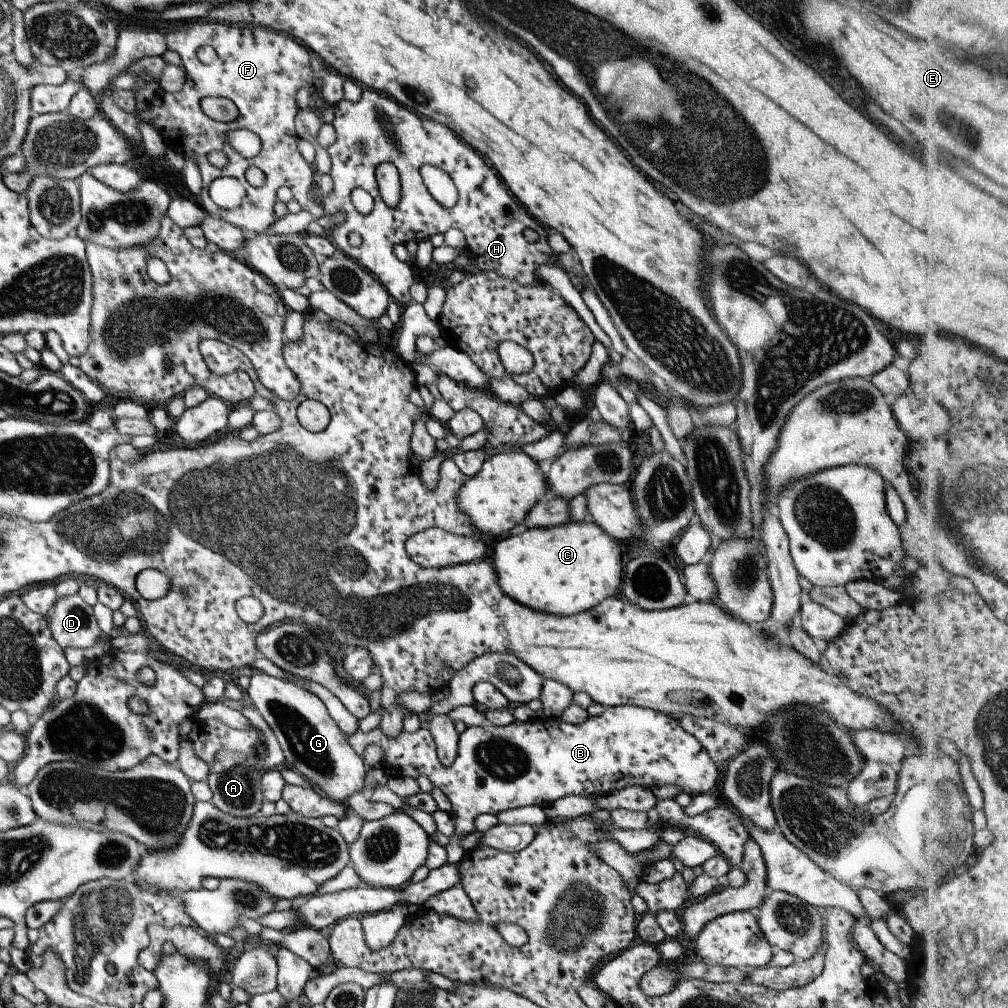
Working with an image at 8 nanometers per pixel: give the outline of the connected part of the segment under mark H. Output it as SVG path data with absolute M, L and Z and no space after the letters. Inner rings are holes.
M373 89L362 90L357 102L341 99L331 107L333 111L331 125L336 132L336 139L335 142L332 142L324 149L331 162L329 176L332 180L332 189L326 198L319 199L319 203L324 210L323 215L333 216L337 212L343 212L344 220L329 230L329 238L338 252L355 260L358 265L361 265L371 276L375 277L396 303L404 307L412 301L411 297L409 297L409 286L413 283L413 276L411 275L409 264L397 260L397 257L393 255L392 246L403 244L407 241L413 241L416 244L420 240L427 240L431 234L443 234L449 228L461 230L466 240L466 255L469 258L473 257L473 262L475 262L475 266L479 271L494 272L495 275L500 275L525 286L539 282L535 274L538 266L559 266L546 241L549 231L544 226L541 226L515 197L511 196L511 193L506 189L506 184L498 177L493 168L487 164L487 160L483 162L483 158L477 156L477 152L469 150L461 140L457 140L457 136L453 136L453 132L449 128L445 128L445 126L429 117L418 116L413 110L406 109L396 100ZM379 113L390 122L394 130L394 134L391 137L385 134L378 119ZM381 163L393 164L398 172L401 196L393 208L387 206L378 193L374 172L377 165ZM421 165L437 167L449 176L458 194L459 201L457 206L445 208L433 200L421 180L421 175L419 174ZM355 187L362 188L373 199L373 208L369 214L359 214L351 204L350 192ZM525 228L530 228L537 233L536 242L529 243L523 239L521 232Z

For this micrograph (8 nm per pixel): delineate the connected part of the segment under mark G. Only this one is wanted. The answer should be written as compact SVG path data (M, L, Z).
M259 671L249 677L245 693L273 731L287 767L308 780L311 788L316 788L329 800L343 804L348 794L361 790L368 768L347 744L318 696L291 681Z

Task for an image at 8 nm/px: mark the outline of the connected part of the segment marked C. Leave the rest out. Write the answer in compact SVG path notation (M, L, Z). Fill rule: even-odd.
M569 521L552 527L525 529L494 544L492 567L509 598L550 615L574 615L604 598L619 595L621 550L597 523Z

